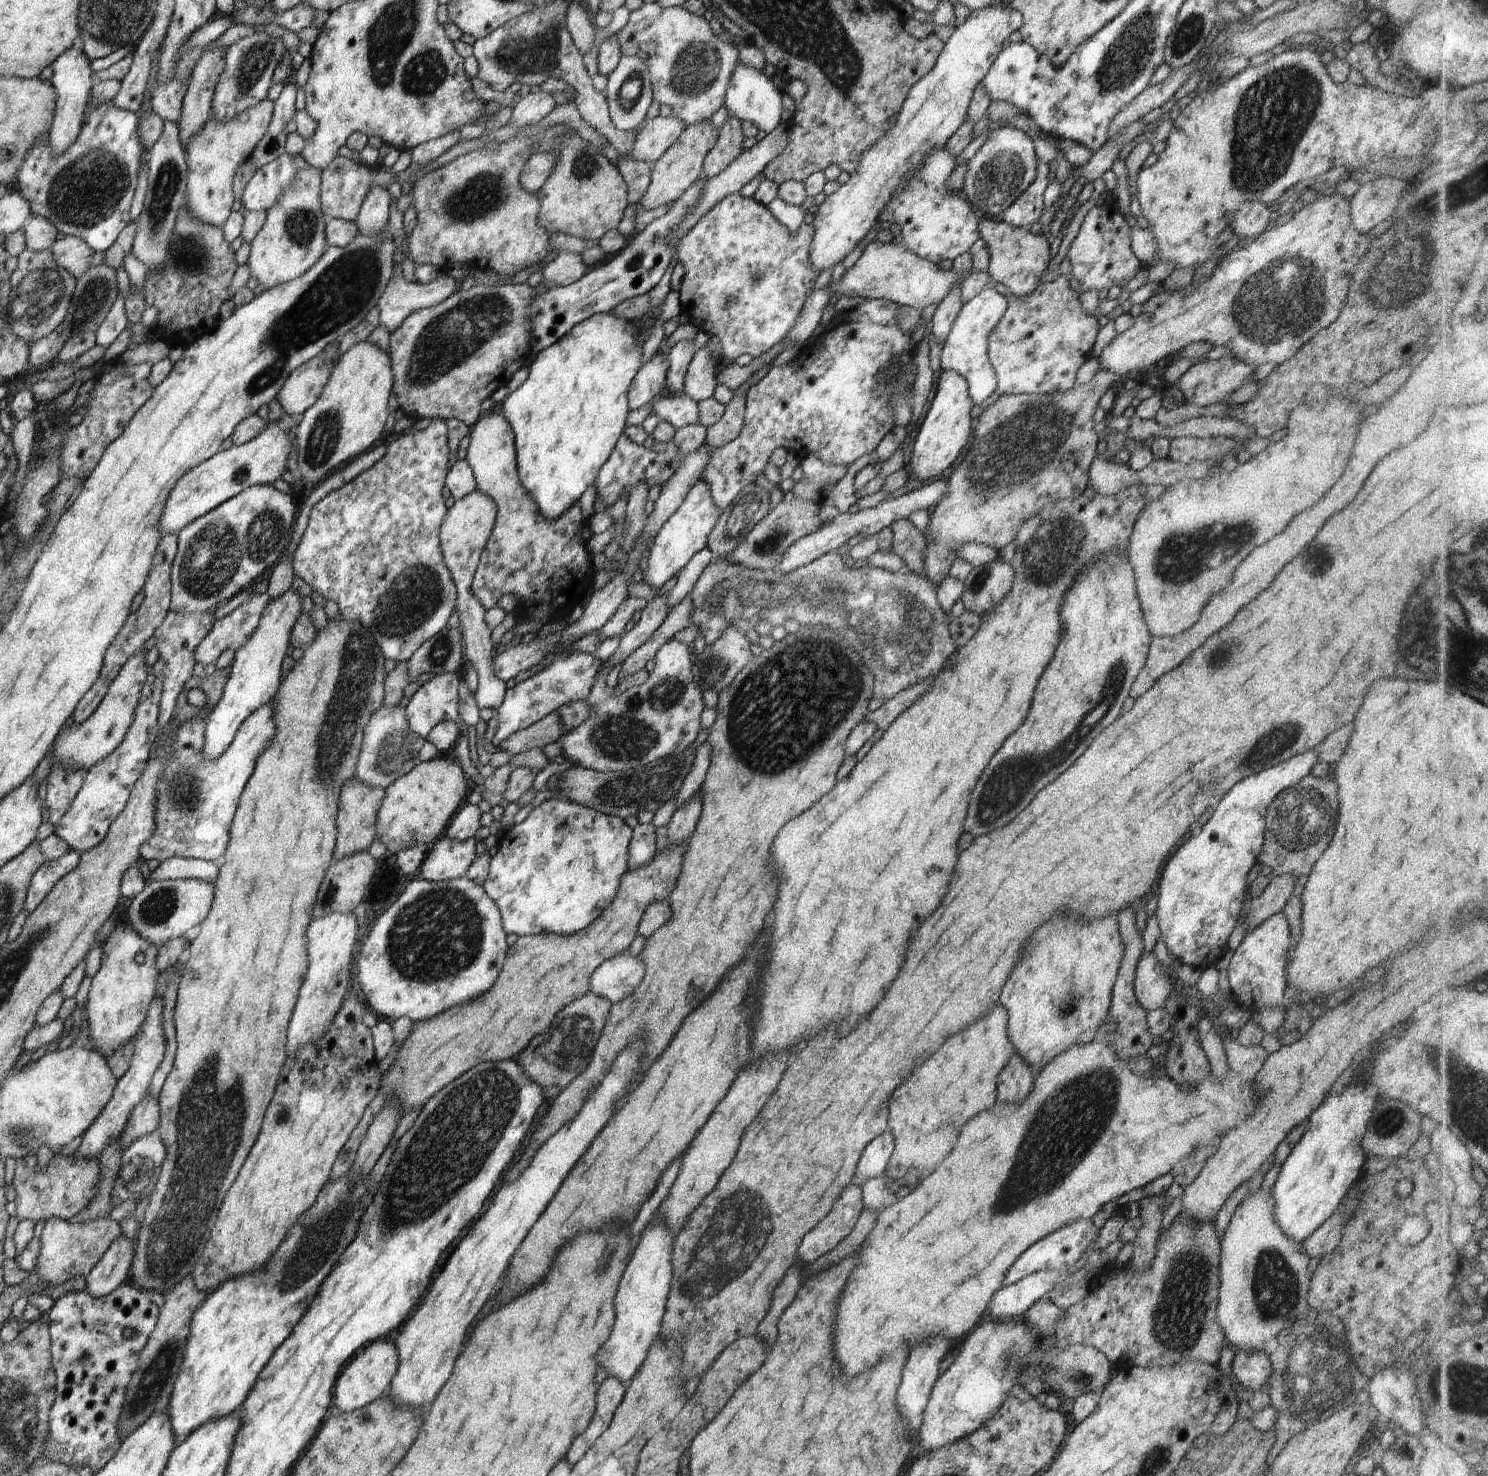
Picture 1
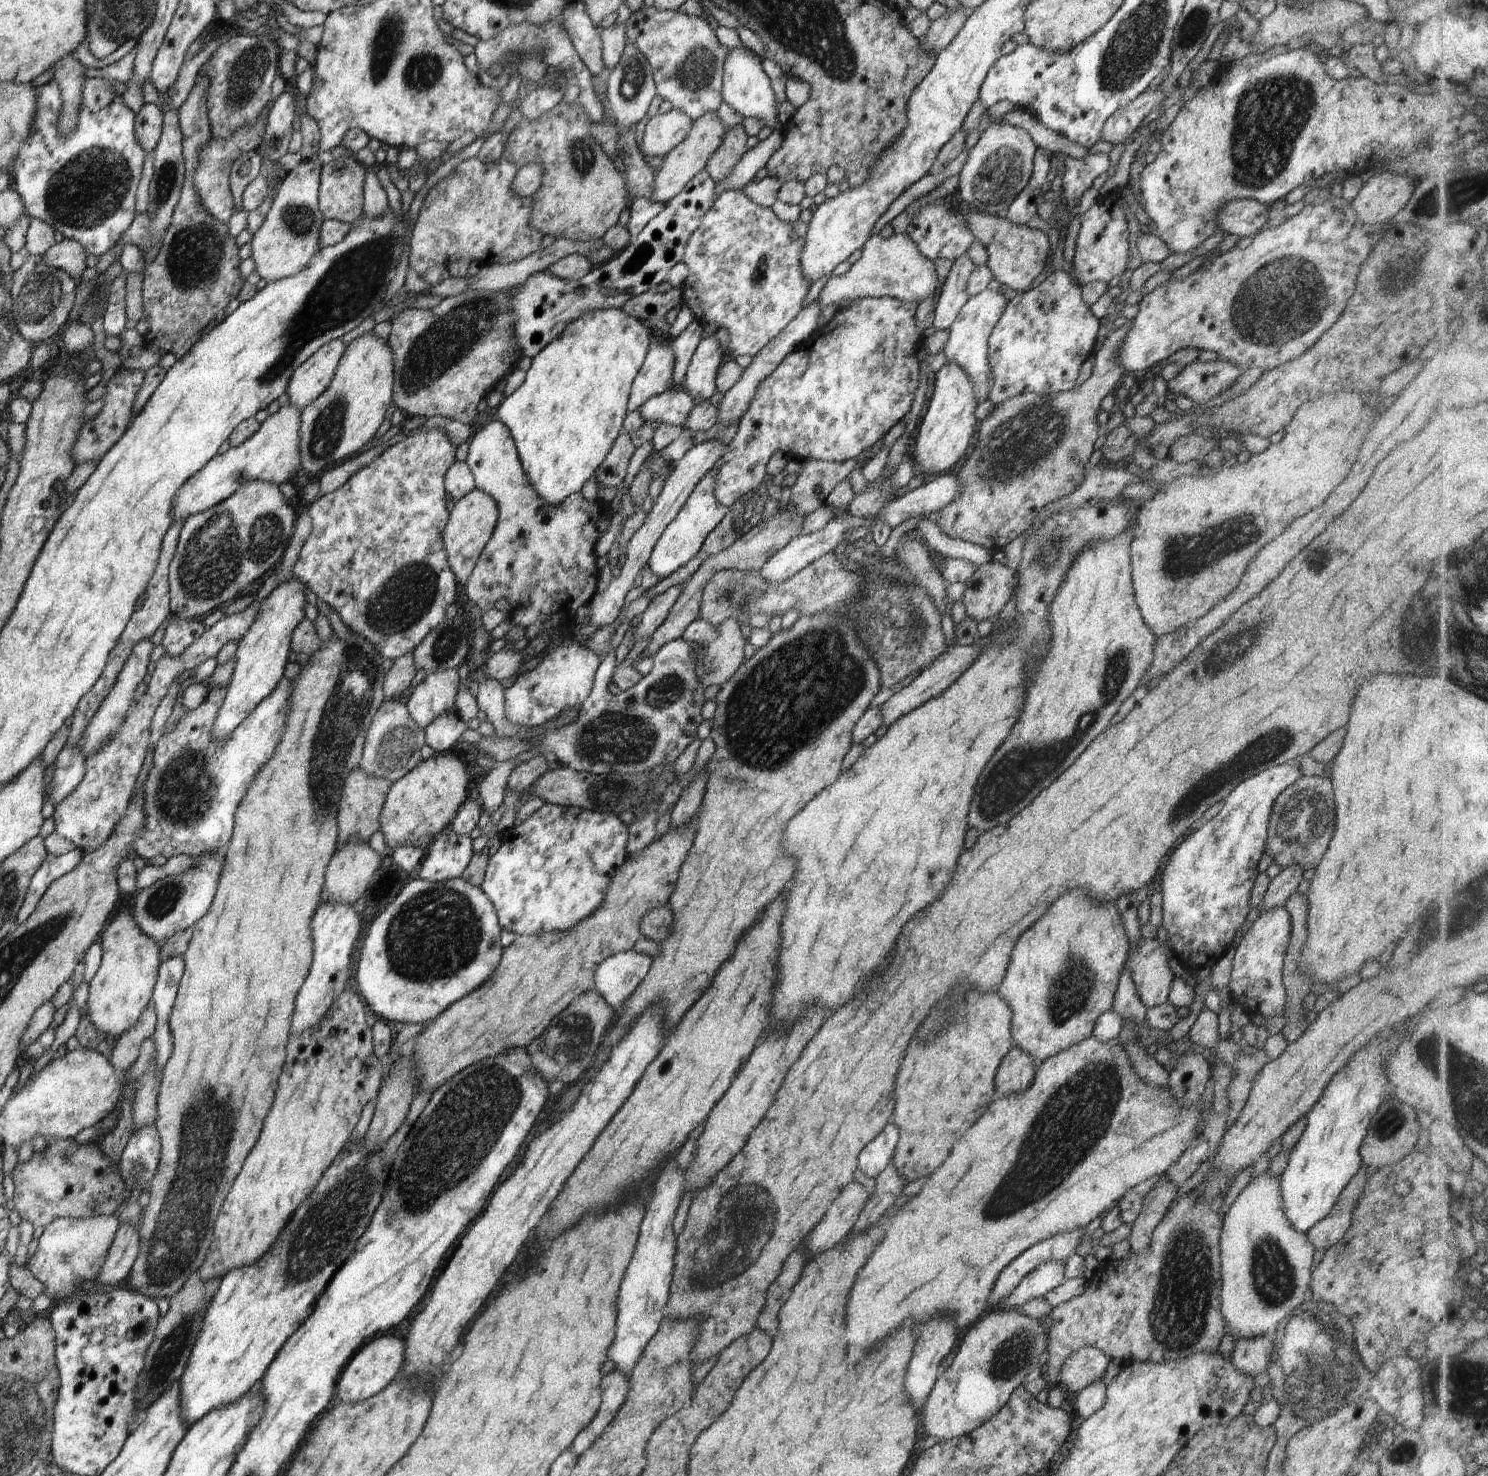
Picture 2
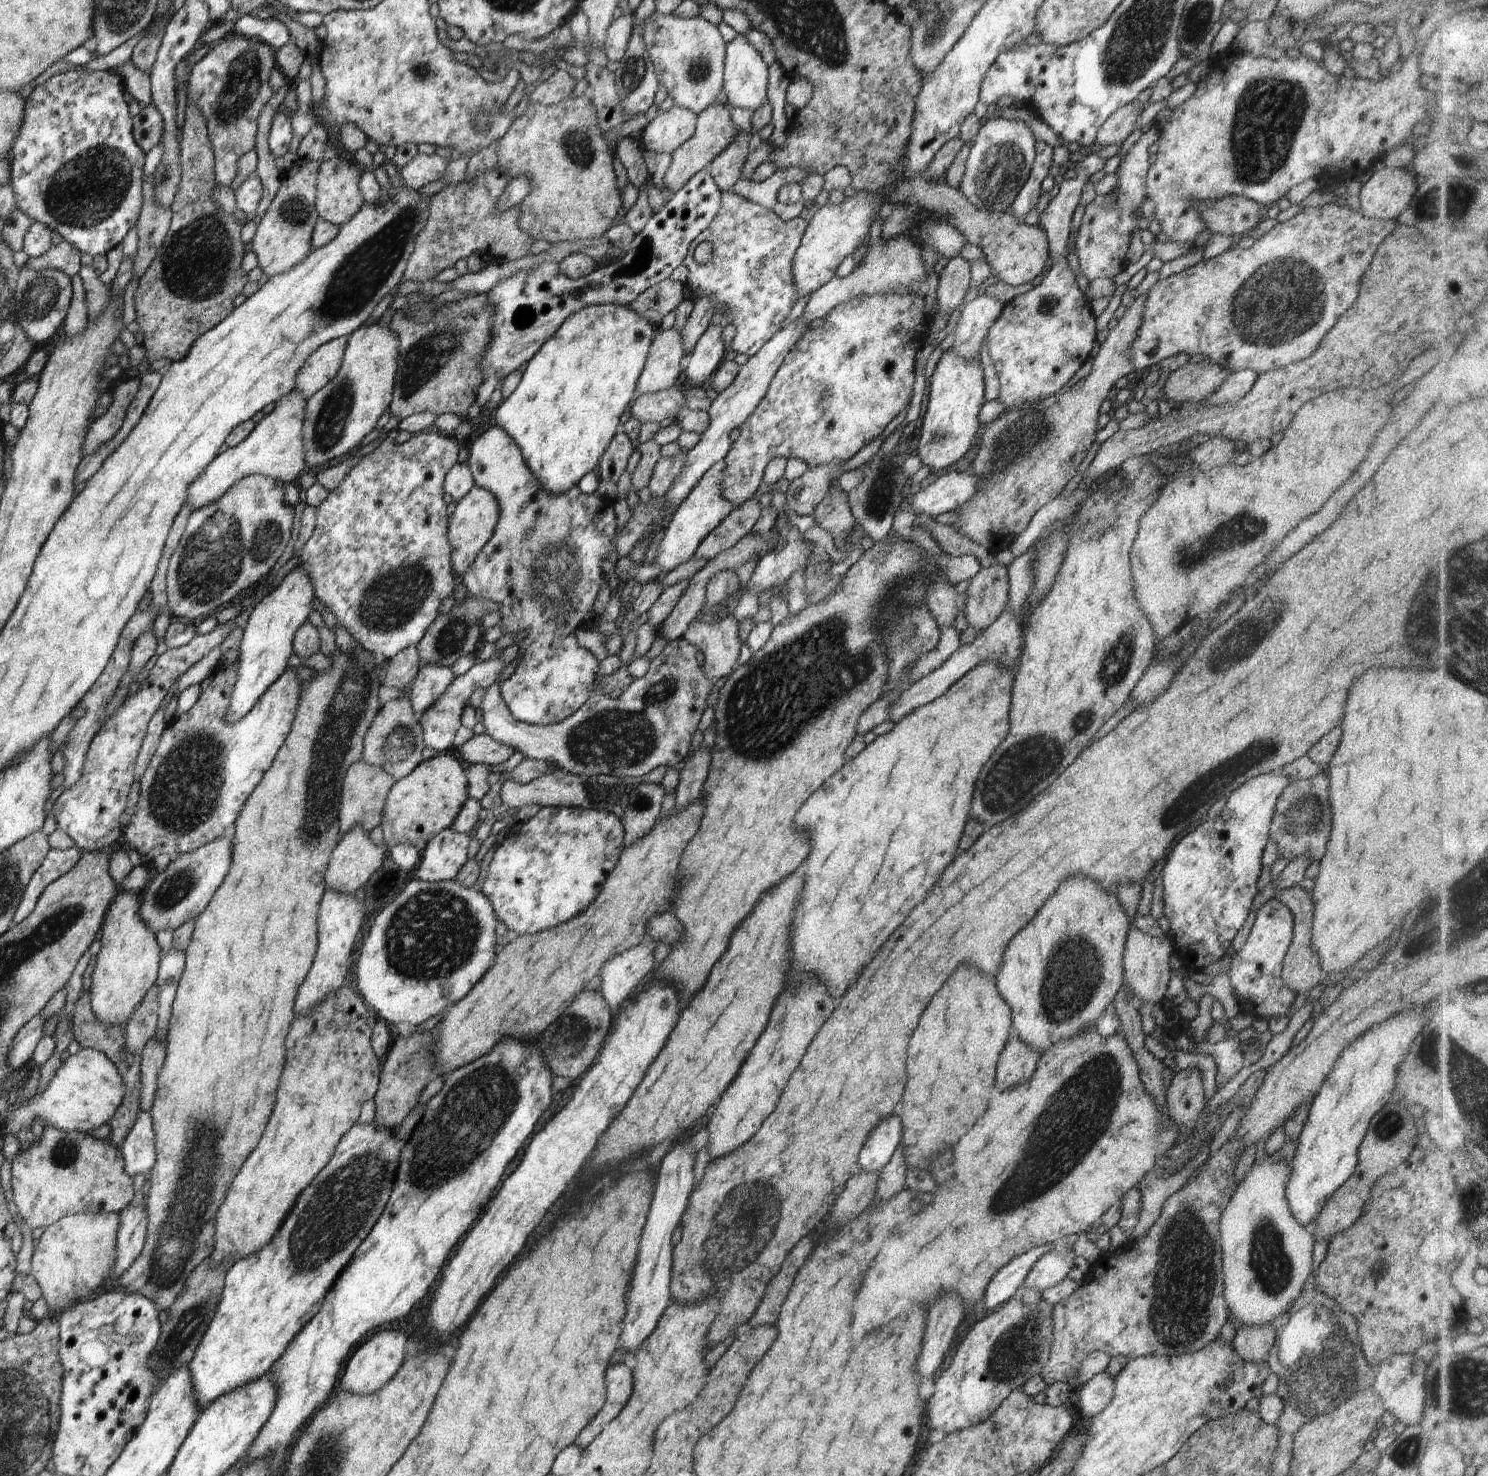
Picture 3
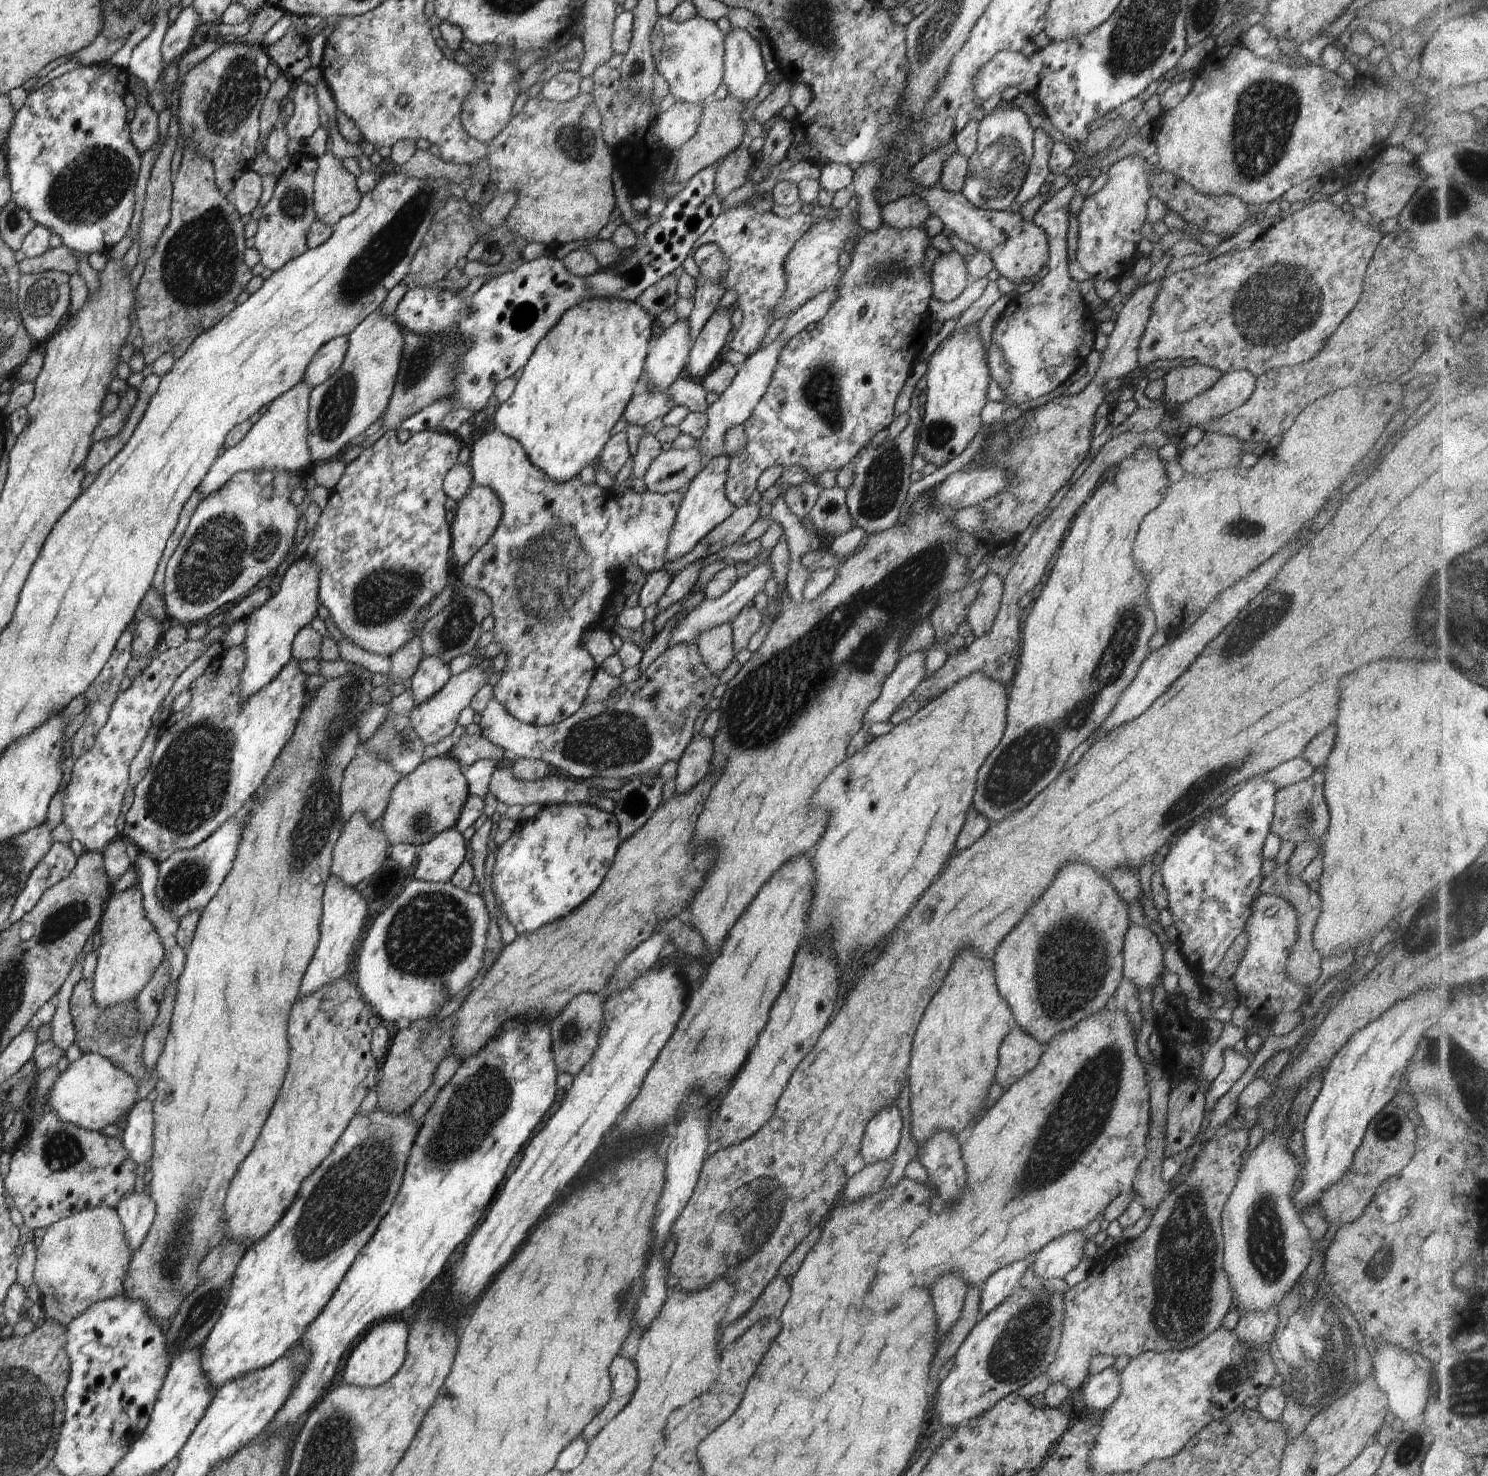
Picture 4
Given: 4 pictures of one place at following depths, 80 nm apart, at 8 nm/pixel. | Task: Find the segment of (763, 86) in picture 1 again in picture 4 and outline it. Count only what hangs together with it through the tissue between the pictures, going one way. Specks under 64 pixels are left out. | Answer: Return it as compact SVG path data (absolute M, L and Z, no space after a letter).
M740 27L731 28L725 34L723 54L723 82L728 86L730 94L745 102L745 105L748 104L760 92L766 74L758 41L747 30Z

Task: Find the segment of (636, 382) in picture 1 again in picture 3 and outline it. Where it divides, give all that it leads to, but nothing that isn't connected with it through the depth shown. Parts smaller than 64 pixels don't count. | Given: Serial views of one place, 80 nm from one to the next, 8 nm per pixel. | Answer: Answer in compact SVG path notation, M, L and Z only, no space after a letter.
M674 327L664 329L655 335L650 345L644 368L638 377L634 396L620 416L620 424L616 433L624 433L624 424L631 416L630 408L642 393L655 393L662 389L674 387L678 376L684 370L685 350L683 349L683 338L681 330Z

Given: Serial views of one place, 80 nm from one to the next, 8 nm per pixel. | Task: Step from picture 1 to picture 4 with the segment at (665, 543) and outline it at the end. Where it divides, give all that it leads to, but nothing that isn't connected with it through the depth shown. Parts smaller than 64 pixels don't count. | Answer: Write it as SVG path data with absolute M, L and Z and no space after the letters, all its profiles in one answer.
M726 454L718 455L709 460L692 479L680 503L668 541L668 550L665 554L667 562L675 561L677 558L688 554L688 551L691 551L701 538L704 538L715 526L724 522L734 512L735 506L725 495L728 467L728 456Z

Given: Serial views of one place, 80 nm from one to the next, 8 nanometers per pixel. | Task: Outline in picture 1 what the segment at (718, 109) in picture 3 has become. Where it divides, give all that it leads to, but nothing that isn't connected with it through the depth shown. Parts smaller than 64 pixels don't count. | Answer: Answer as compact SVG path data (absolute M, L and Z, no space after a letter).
M710 120L687 125L678 140L670 146L670 149L666 150L666 153L651 165L650 185L638 202L628 204L618 226L618 232L630 241L635 236L636 214L640 214L640 210L644 210L644 212L654 210L660 206L667 206L676 202L676 199L683 197L684 190L688 190L688 186L692 186L692 182L696 182L703 176L704 160L708 152L716 145L716 140L718 140L718 129L712 126Z

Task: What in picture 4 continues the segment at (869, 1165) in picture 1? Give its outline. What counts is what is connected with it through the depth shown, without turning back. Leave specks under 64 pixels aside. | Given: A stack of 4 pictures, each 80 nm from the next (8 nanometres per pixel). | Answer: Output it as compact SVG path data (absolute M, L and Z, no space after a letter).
M896 1104L882 1107L867 1124L859 1153L866 1164L892 1157L899 1145L901 1112Z

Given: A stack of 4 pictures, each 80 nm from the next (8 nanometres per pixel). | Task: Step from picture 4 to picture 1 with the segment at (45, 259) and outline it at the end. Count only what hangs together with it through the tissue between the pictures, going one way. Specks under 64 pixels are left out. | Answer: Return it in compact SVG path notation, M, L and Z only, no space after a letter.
M66 236L56 241L50 250L52 250L54 262L68 270L76 279L88 270L95 254L84 240L74 236Z

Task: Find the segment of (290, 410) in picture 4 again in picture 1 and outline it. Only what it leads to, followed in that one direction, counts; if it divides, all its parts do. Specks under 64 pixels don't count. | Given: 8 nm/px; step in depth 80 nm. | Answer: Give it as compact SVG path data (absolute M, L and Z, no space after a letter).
M285 413L280 422L269 422L266 430L250 442L240 446L233 445L198 464L193 470L188 470L176 482L164 504L160 520L162 536L164 534L178 536L190 522L201 518L250 486L272 485L276 480L280 480L282 474L287 471L286 461L294 448L292 442L297 438L294 436L294 432L297 432L297 423L297 417Z

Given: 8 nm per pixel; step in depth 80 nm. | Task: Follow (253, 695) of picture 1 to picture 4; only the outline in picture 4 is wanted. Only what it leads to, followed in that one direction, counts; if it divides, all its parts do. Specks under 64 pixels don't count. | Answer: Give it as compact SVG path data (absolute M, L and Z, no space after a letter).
M308 554L298 560L289 561L289 567L282 572L280 590L272 595L259 609L246 618L248 624L245 635L245 660L244 670L241 671L240 692L242 698L248 698L257 693L263 686L272 682L273 678L282 670L282 667L290 660L293 640L304 628L310 625L317 615L319 602L319 568L308 558Z

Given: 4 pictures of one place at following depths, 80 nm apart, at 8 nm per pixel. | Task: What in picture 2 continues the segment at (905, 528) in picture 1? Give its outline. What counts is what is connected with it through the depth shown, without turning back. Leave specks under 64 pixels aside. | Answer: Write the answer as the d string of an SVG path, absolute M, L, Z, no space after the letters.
M905 534L895 554L911 570L914 584L923 587L928 593L942 618L951 614L952 606L946 600L946 580L933 565L932 557L923 543L908 538Z

